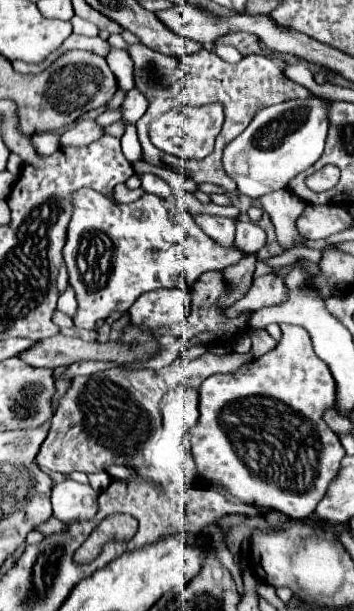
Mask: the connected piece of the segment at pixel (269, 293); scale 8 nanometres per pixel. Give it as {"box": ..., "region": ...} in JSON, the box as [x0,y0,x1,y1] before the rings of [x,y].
{"box":[224,274,288,318],"region":[[[276,274],[258,276],[254,278],[248,294],[242,300],[238,300],[234,306],[226,308],[224,314],[226,318],[234,318],[238,314],[252,314],[266,306],[280,306],[282,302],[286,302],[286,298],[288,298],[286,282],[282,282],[280,276]]]}

